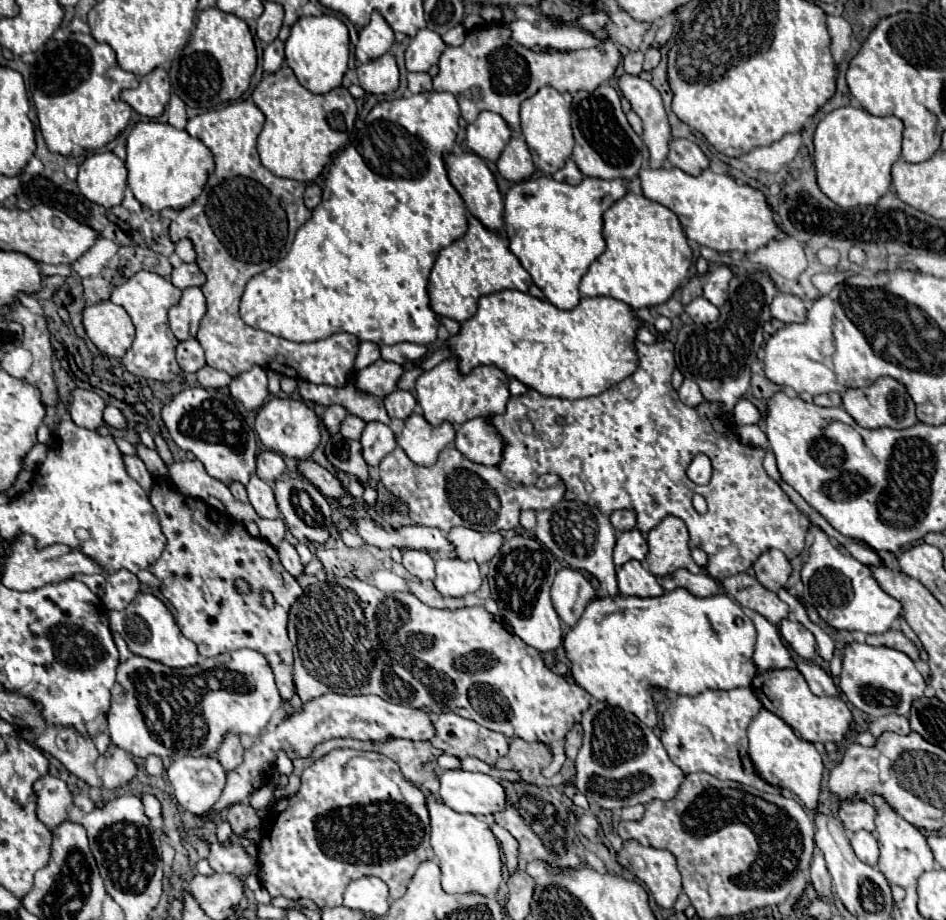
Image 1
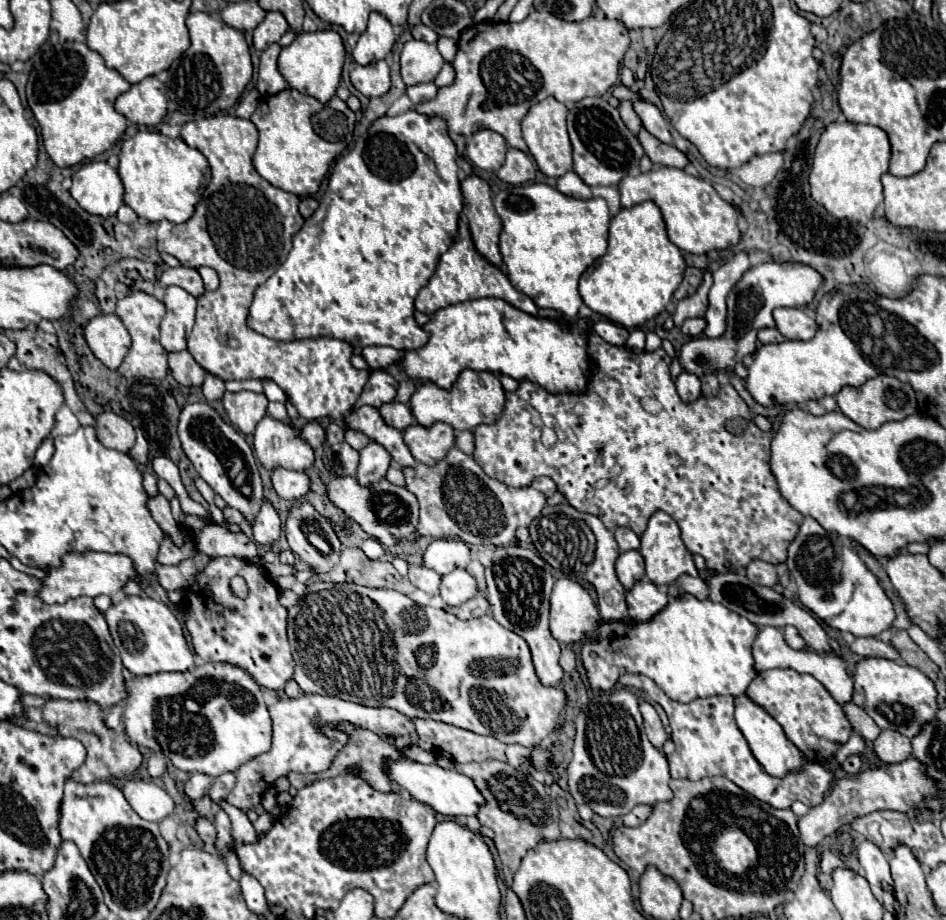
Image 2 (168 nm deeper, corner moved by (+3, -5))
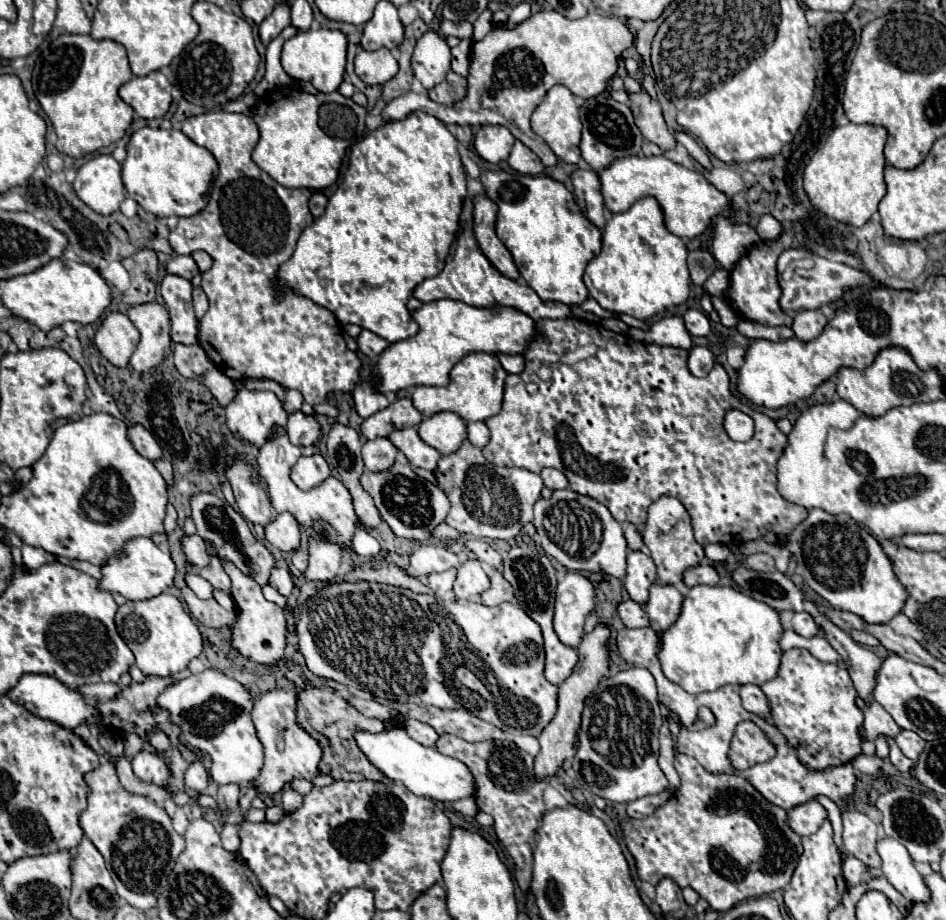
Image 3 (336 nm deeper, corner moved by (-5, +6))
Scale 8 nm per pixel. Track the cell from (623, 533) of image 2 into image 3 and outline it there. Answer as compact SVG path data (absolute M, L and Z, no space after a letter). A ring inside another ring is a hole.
M622 523L622 527L624 527L624 535L626 535L626 541L628 541L628 547L632 551L640 551L644 547L644 543L642 543L642 535L640 535L638 527L632 525L632 523Z

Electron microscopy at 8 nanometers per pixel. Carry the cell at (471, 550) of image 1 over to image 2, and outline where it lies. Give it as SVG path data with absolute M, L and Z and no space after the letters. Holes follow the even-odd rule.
M440 538L430 542L424 552L424 566L438 572L440 576L456 568L466 568L472 560L472 550L456 538Z

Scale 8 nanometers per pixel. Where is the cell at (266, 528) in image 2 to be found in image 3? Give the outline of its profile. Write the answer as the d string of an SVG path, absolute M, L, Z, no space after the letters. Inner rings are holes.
M280 513L266 525L266 541L282 553L292 553L300 547L300 527L290 513Z

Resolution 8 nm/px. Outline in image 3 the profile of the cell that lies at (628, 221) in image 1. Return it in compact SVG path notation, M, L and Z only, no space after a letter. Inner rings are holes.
M642 197L628 211L612 215L606 223L602 231L602 253L588 263L584 283L604 309L646 321L688 299L690 275L686 257L688 251L682 239L664 227L658 201L654 197Z

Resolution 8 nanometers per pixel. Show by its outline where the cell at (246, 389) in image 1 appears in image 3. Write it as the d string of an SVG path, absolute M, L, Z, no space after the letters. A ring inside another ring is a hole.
M236 381L236 387L238 387L238 397L226 407L226 425L244 443L262 447L268 439L274 437L276 427L282 429L286 427L284 421L288 421L288 415L272 391L248 391L242 387L240 381Z

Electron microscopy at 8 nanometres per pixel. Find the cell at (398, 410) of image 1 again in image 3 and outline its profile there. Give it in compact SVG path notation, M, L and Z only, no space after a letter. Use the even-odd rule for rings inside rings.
M404 397L396 399L392 405L378 411L376 415L368 417L360 429L366 439L378 439L378 437L388 437L396 429L416 427L422 419L424 419L422 413L418 413L412 401Z

